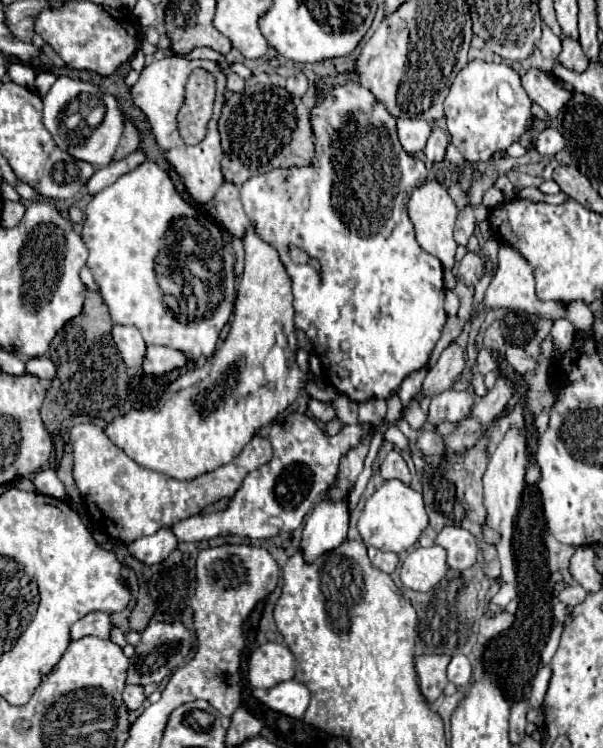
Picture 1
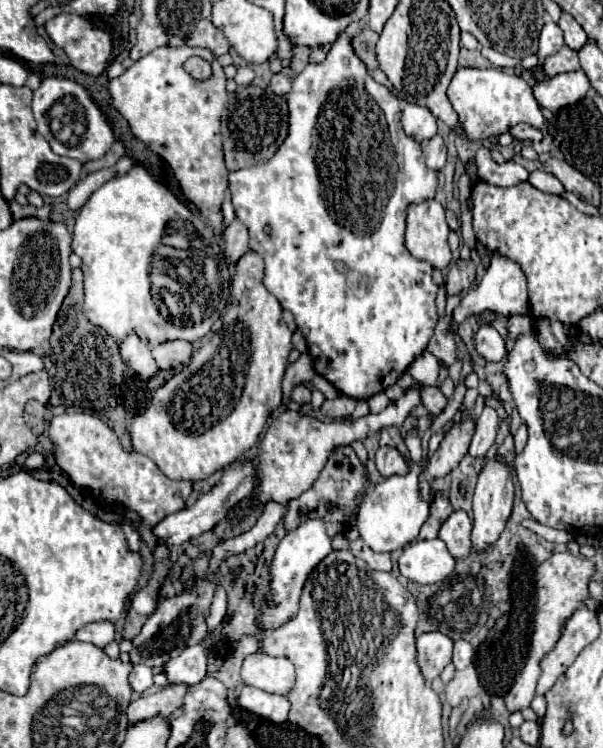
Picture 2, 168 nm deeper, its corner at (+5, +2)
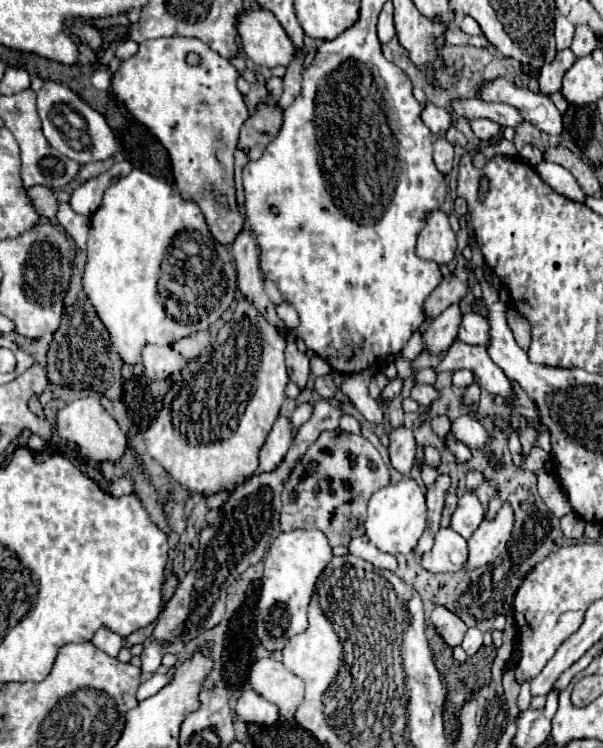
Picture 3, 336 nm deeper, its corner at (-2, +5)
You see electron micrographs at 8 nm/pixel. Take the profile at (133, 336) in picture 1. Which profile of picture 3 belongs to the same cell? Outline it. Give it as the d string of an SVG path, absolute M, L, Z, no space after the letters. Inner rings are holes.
M147 345L147 347L143 347L141 355L143 355L141 357L143 373L153 381L167 379L167 377L179 373L179 369L185 365L183 357L177 351L173 351L171 347Z

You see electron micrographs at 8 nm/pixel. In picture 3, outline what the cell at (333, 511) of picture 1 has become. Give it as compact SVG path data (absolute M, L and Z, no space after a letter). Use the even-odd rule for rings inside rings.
M295 529L277 535L265 557L263 587L257 603L257 637L269 651L281 651L285 641L307 629L307 605L325 565L333 559L323 531Z

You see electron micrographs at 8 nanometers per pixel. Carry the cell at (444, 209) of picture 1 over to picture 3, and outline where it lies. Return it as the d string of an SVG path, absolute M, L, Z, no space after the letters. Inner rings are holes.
M441 209L427 213L425 227L417 235L417 255L435 263L449 263L455 255L457 239L449 225L447 213Z

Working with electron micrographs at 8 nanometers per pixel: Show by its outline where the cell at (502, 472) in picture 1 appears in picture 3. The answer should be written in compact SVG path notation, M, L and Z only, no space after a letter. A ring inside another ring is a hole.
M503 501L495 519L483 519L483 523L473 531L469 543L467 569L477 569L493 563L501 551L507 547L513 529L513 511L511 503Z

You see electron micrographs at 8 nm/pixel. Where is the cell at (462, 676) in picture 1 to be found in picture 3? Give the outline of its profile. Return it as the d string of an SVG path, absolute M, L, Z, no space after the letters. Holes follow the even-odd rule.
M471 627L467 633L465 633L465 639L461 643L461 647L465 649L465 653L471 657L479 651L479 647L483 645L483 633L477 629L477 627Z

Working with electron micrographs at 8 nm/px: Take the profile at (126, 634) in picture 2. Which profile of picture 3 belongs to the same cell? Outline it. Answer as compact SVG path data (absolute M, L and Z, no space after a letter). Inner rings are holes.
M143 627L143 629L133 631L129 637L125 637L127 647L133 647L135 643L143 643L143 641L147 641L147 639L151 637L151 631L153 631L153 627Z

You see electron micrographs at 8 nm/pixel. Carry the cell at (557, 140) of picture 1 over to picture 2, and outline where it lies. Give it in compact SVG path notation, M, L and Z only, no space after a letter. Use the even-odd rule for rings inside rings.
M516 124L516 126L510 126L508 130L512 134L512 138L516 140L530 140L530 142L536 142L536 140L542 140L542 132L528 126L528 124Z

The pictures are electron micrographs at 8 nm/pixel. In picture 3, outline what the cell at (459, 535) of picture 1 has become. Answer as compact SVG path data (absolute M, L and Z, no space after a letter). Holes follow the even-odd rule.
M467 493L459 499L459 505L457 505L455 513L451 515L451 529L455 533L459 533L463 539L469 539L471 533L483 521L483 517L485 517L485 511L483 511L479 499L473 493Z

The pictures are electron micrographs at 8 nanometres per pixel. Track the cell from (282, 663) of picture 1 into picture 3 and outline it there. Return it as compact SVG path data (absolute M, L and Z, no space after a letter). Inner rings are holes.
M263 657L253 663L249 683L253 691L277 703L285 719L293 717L303 699L303 681L297 675L291 675L291 671L287 671L283 663L273 657Z

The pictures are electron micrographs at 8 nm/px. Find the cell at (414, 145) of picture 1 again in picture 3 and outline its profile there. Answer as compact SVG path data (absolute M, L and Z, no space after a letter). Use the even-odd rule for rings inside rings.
M425 103L423 105L423 111L421 111L421 119L423 123L431 129L433 135L437 137L445 137L447 129L451 127L451 117L445 109L433 105L433 103Z

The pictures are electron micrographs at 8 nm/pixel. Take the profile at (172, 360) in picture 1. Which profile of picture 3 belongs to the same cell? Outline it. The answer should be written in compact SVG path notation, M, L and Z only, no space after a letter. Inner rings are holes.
M197 331L197 333L189 335L189 337L183 337L183 339L175 341L171 347L173 347L175 351L179 351L179 355L183 355L183 359L191 361L191 359L195 359L207 345L209 345L209 331Z

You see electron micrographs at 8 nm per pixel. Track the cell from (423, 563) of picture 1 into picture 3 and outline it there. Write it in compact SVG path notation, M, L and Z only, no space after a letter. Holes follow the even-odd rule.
M439 529L433 549L421 555L421 567L429 573L457 573L467 563L467 541L453 529Z

